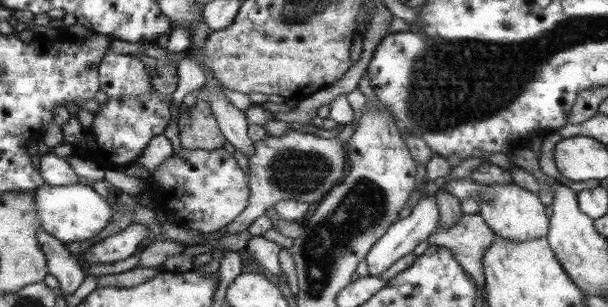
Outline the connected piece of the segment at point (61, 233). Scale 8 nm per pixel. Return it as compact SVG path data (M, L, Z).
M72 184L66 186L42 185L34 191L36 213L41 217L42 230L62 244L78 244L92 240L102 234L114 217L109 203L91 186Z

